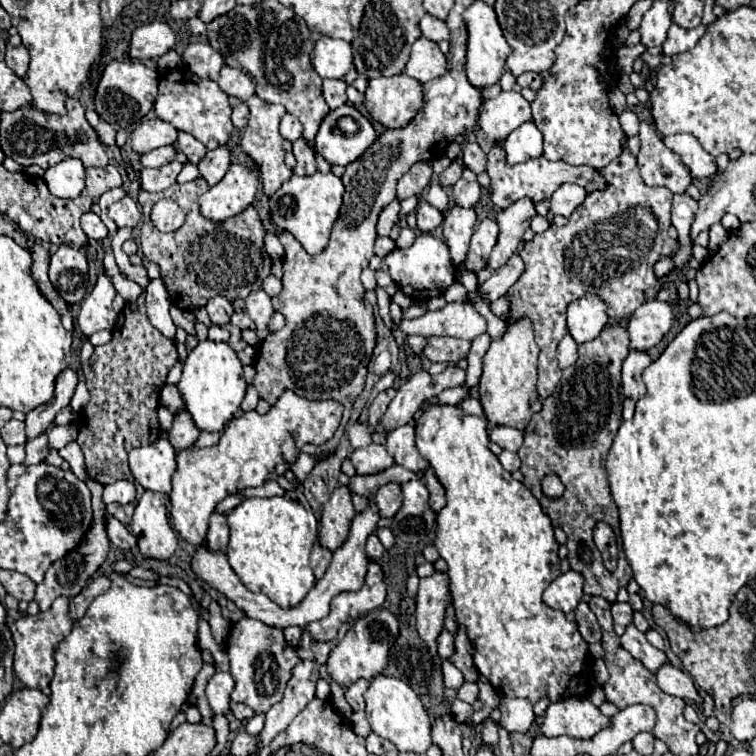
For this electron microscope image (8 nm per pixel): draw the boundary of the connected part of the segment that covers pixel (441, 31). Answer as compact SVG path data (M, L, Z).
M426 13L424 19L420 21L420 29L422 29L422 35L432 39L432 41L442 41L442 39L448 39L450 37L450 31L446 27L444 21L440 21L438 17Z

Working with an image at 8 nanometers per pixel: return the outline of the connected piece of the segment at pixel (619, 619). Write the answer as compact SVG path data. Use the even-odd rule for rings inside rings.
M614 603L612 605L612 617L614 617L614 631L618 635L624 633L624 629L632 623L632 607L628 603Z

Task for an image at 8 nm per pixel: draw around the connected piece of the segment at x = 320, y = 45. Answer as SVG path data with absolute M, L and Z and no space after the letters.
M320 37L314 45L312 65L322 79L340 79L352 67L352 45L332 37Z

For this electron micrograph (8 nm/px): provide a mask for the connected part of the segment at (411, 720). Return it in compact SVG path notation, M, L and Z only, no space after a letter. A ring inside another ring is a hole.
M376 675L364 693L366 699L366 715L372 725L372 731L380 735L382 739L392 741L398 751L408 751L408 753L426 753L428 747L432 745L430 739L430 719L428 713L418 699L418 695L410 689L408 683L394 679L394 677L384 677Z

